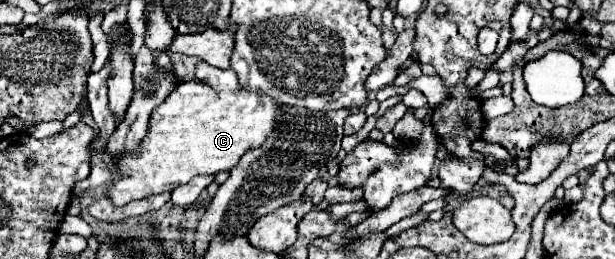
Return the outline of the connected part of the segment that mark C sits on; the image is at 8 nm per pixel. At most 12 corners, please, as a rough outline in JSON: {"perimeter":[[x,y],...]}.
{"perimeter":[[181,82],[119,160],[115,206],[235,168],[279,104]]}

